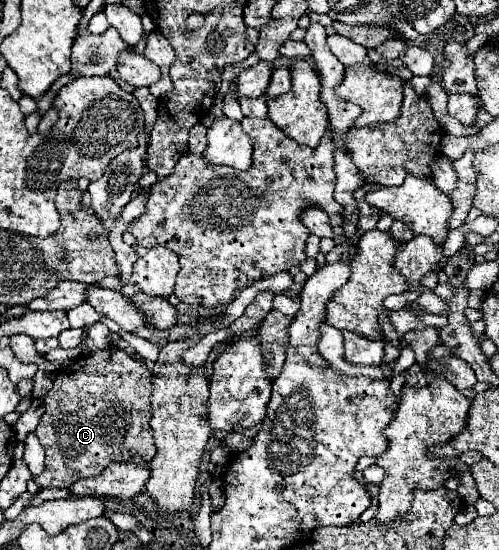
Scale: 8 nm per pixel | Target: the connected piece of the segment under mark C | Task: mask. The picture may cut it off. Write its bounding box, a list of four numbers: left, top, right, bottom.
[35,345,155,489]

